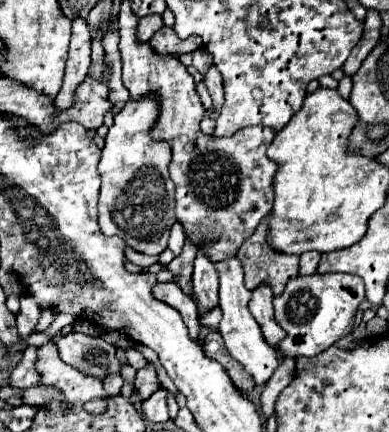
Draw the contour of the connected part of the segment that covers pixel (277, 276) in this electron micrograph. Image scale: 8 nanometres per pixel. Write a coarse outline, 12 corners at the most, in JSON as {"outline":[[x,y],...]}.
{"outline":[[265,219],[237,257],[249,291],[269,285],[281,295],[299,275],[297,255],[273,255]]}

